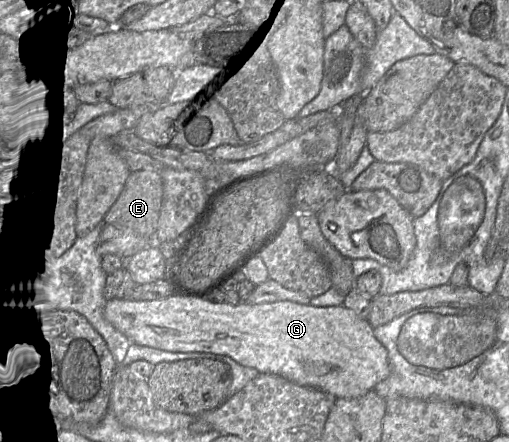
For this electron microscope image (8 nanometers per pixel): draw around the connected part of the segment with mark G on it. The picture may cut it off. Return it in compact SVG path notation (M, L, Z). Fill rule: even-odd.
M171 295L153 301L110 299L104 306L104 317L133 344L169 352L228 356L261 374L278 375L298 385L320 389L336 399L361 397L390 374L387 349L374 336L373 326L344 305L315 307L292 301L232 305L192 295Z

